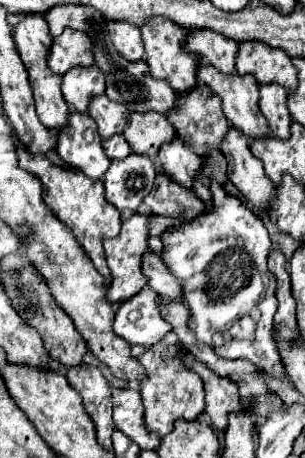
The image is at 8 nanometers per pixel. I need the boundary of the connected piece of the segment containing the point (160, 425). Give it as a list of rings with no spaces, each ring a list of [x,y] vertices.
[[[159,341],[157,345],[151,345],[139,357],[139,363],[145,367],[145,371],[149,375],[149,379],[141,383],[141,395],[143,395],[143,405],[145,405],[145,425],[147,425],[149,431],[159,433],[161,437],[173,431],[173,423],[177,419],[195,421],[203,413],[203,409],[205,409],[205,403],[203,403],[203,383],[179,359],[181,351],[185,353],[187,349],[179,341],[173,343],[173,345],[167,345],[167,343]]]

